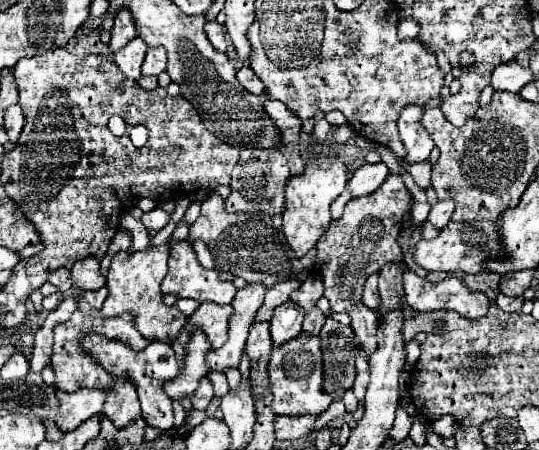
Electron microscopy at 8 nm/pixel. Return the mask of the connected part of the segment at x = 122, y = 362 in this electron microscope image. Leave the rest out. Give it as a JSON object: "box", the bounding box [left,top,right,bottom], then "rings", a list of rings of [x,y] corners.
{"box":[81,333,179,429],"rings":[[[85,333],[85,337],[81,339],[81,347],[107,373],[111,373],[115,377],[127,377],[129,381],[133,381],[135,391],[137,391],[139,401],[141,401],[143,419],[149,421],[151,427],[173,429],[173,407],[171,407],[171,399],[163,391],[163,385],[167,381],[171,381],[173,377],[177,377],[177,373],[179,373],[179,367],[177,367],[177,361],[175,361],[175,353],[173,353],[171,345],[165,345],[165,343],[157,343],[155,341],[155,343],[149,343],[143,351],[133,351],[133,349],[129,349],[129,345],[123,345],[117,339],[101,337],[97,333]]]}

